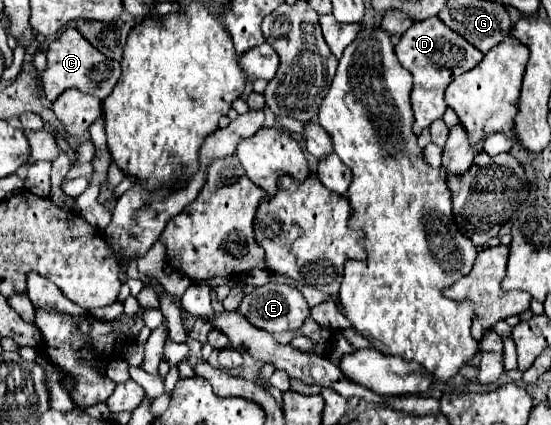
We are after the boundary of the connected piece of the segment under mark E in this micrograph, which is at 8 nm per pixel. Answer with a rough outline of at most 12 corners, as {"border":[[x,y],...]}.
{"border":[[286,284],[254,288],[240,304],[266,332],[296,330],[310,316]]}

